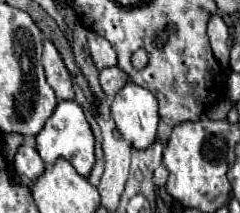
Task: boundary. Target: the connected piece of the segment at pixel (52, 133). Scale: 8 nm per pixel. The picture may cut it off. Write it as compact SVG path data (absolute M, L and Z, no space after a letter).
M60 101L56 111L52 113L52 117L46 121L46 127L38 133L36 149L46 165L52 165L52 163L56 163L56 159L64 157L74 165L74 169L82 177L88 177L96 163L96 155L94 155L94 135L86 121L84 109L76 101Z

